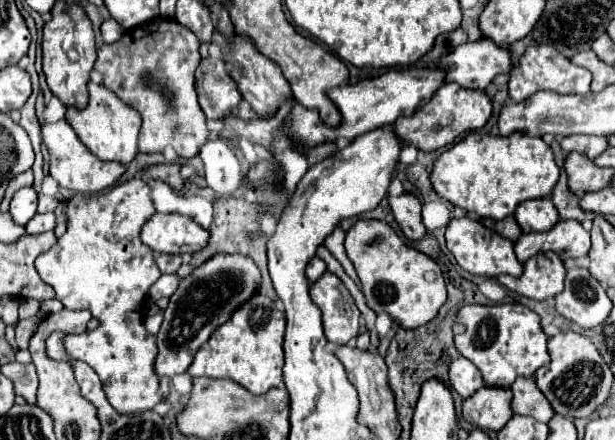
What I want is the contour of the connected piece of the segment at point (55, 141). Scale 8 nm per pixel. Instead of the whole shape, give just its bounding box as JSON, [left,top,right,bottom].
[41,119,127,193]

